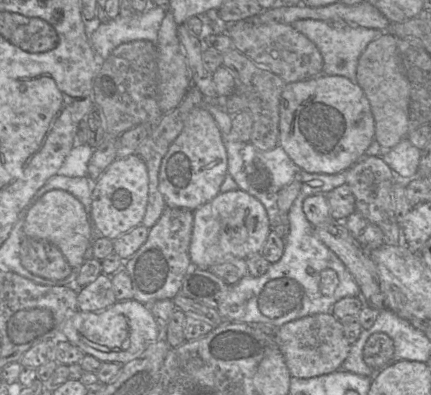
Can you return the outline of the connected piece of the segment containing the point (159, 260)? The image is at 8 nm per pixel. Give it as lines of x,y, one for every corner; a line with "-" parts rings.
166,206
158,221
149,229
147,240
127,260
123,268
129,274
133,299
149,306
155,300
172,299
180,293
186,273
193,267
189,248
194,211

